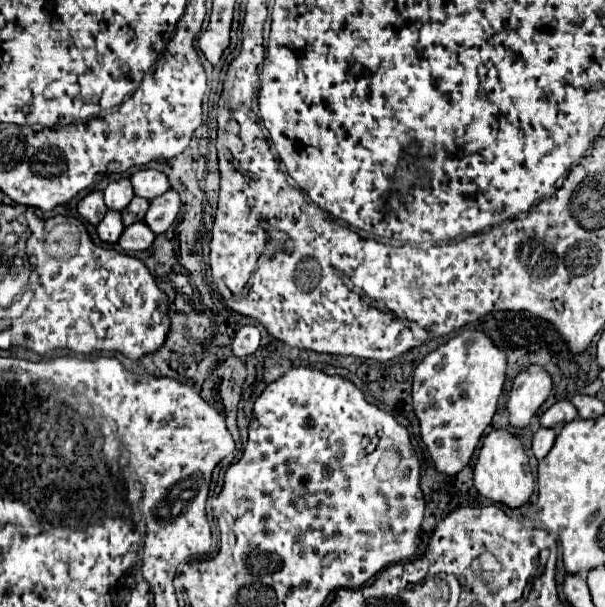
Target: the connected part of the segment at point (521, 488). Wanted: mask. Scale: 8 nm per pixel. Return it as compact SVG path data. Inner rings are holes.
M494 429L486 435L474 467L474 487L480 495L508 507L520 507L528 501L534 489L534 477L522 439L516 433L512 433L510 429Z

